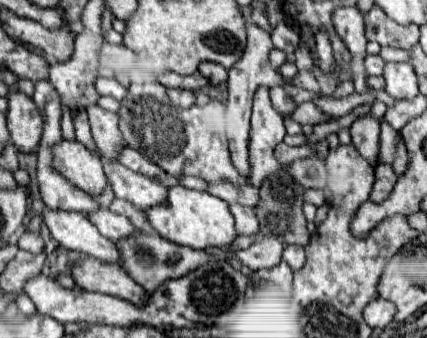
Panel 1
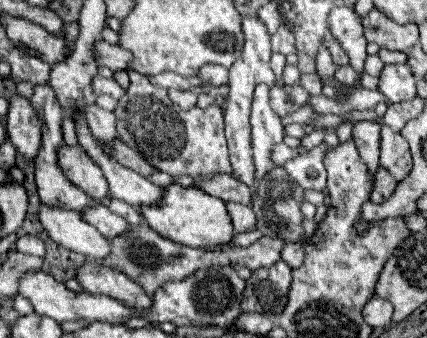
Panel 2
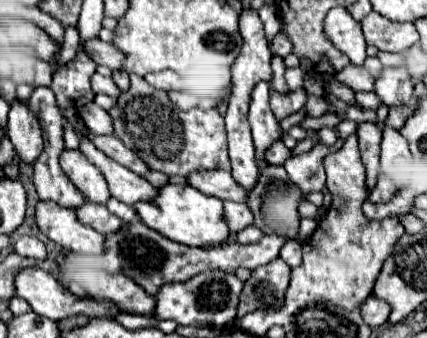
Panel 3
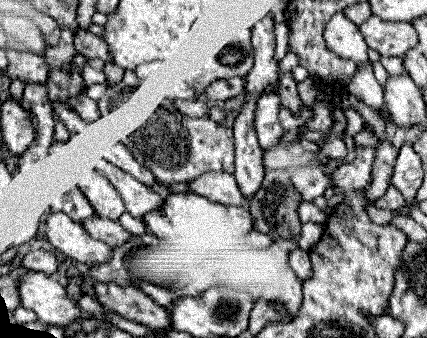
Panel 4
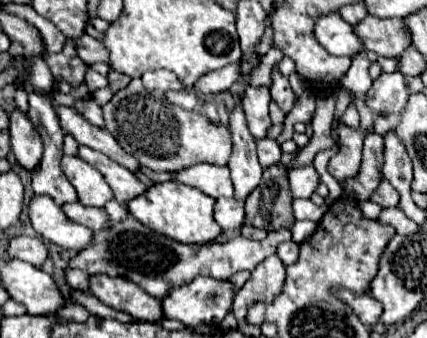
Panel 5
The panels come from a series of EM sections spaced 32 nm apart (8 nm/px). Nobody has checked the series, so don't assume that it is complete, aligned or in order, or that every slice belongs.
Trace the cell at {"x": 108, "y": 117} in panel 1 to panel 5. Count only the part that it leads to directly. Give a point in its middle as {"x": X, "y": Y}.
{"x": 91, "y": 111}

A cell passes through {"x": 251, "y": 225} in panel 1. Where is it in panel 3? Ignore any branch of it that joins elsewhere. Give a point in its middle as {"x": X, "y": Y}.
{"x": 237, "y": 216}

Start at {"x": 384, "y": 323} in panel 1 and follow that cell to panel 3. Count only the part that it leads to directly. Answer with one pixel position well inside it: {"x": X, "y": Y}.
{"x": 375, "y": 313}

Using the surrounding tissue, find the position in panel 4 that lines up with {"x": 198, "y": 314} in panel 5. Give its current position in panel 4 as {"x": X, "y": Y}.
{"x": 211, "y": 327}

